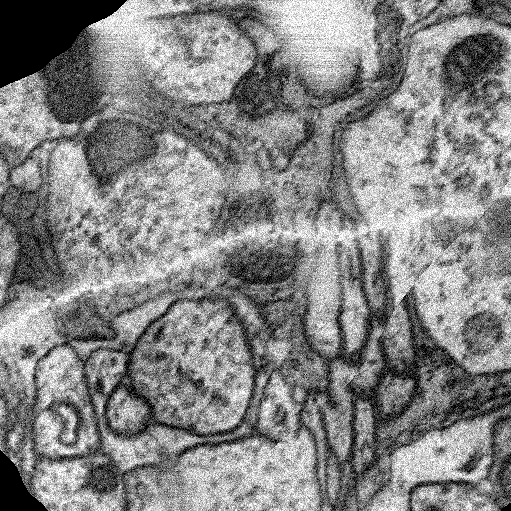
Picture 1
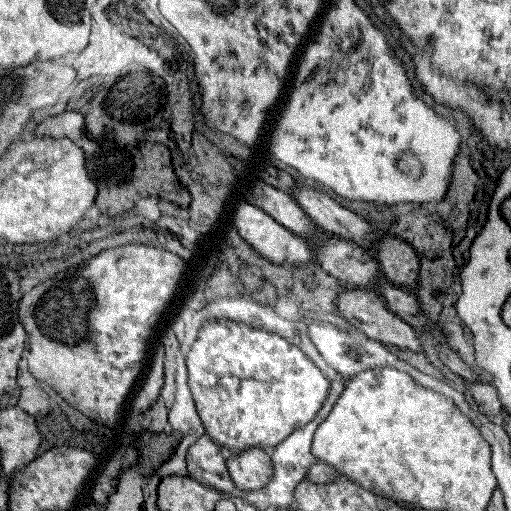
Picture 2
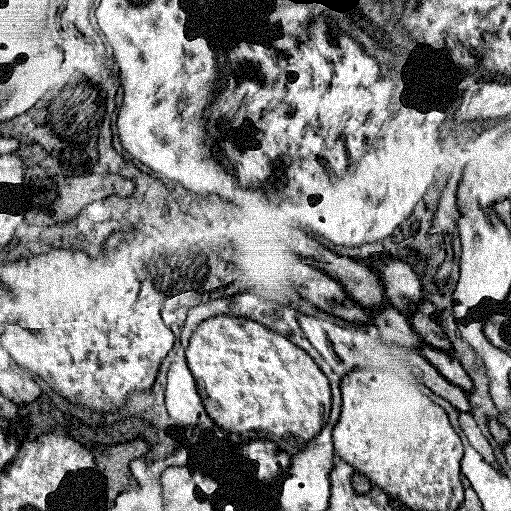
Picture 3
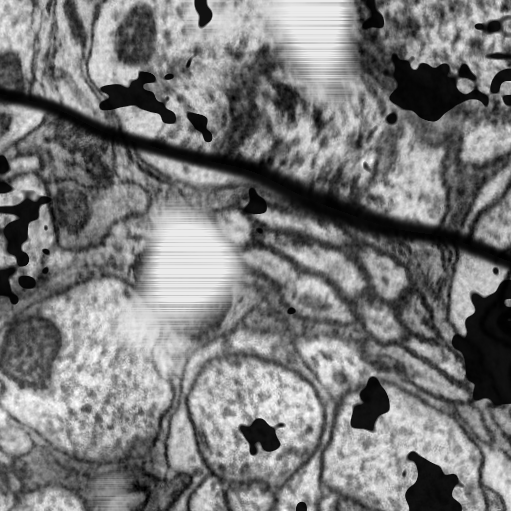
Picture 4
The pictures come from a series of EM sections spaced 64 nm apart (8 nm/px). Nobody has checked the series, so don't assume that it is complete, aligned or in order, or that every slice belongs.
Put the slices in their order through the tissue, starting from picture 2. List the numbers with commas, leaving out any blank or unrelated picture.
2, 1, 4, 3

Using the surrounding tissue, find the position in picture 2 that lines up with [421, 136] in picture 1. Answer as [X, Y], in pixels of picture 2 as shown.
[248, 63]

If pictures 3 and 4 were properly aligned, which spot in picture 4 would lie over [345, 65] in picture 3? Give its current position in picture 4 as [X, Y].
[354, 92]

